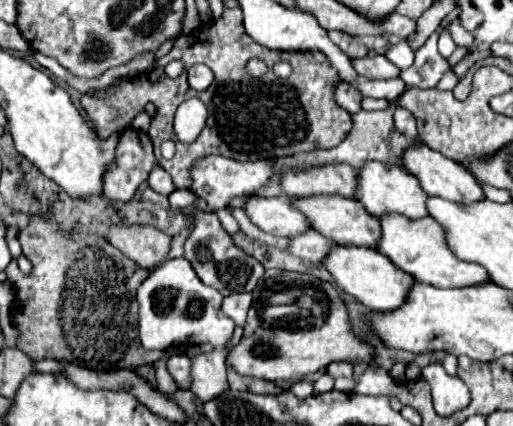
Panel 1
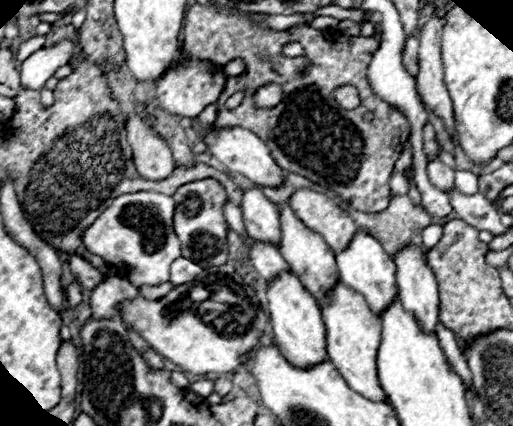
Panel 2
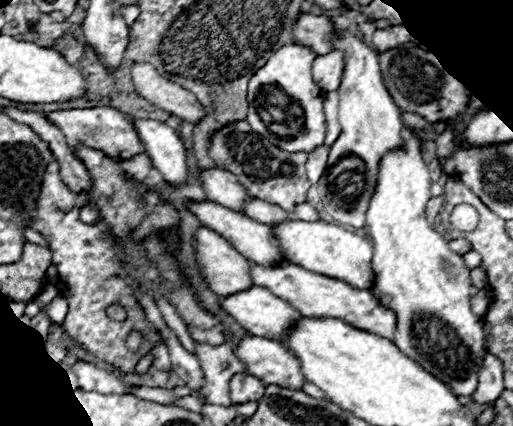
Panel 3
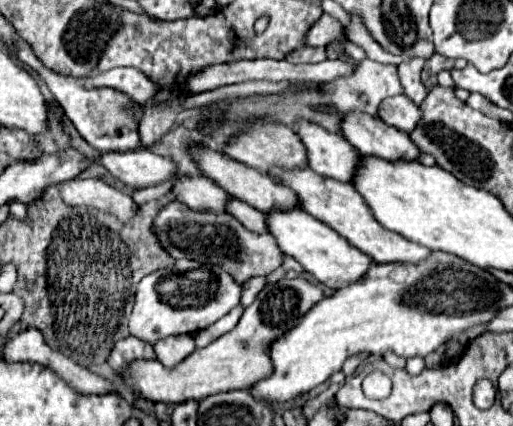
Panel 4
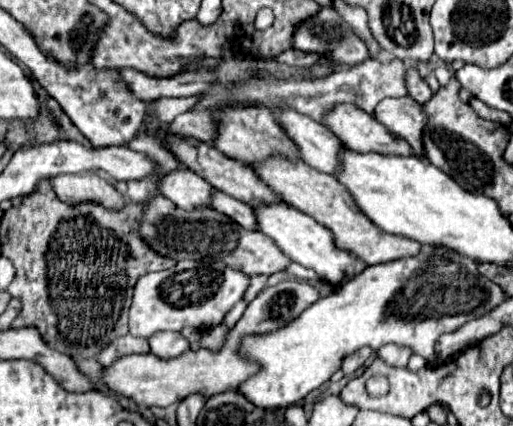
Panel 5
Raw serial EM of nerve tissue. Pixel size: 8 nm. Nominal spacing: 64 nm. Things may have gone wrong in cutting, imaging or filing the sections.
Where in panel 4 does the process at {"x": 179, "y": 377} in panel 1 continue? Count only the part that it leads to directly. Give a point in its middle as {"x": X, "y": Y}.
{"x": 131, "y": 349}

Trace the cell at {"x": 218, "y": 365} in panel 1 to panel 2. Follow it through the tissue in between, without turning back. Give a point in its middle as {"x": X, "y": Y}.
{"x": 114, "y": 289}

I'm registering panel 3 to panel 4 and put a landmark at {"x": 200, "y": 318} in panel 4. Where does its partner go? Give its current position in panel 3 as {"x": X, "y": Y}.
{"x": 312, "y": 108}

